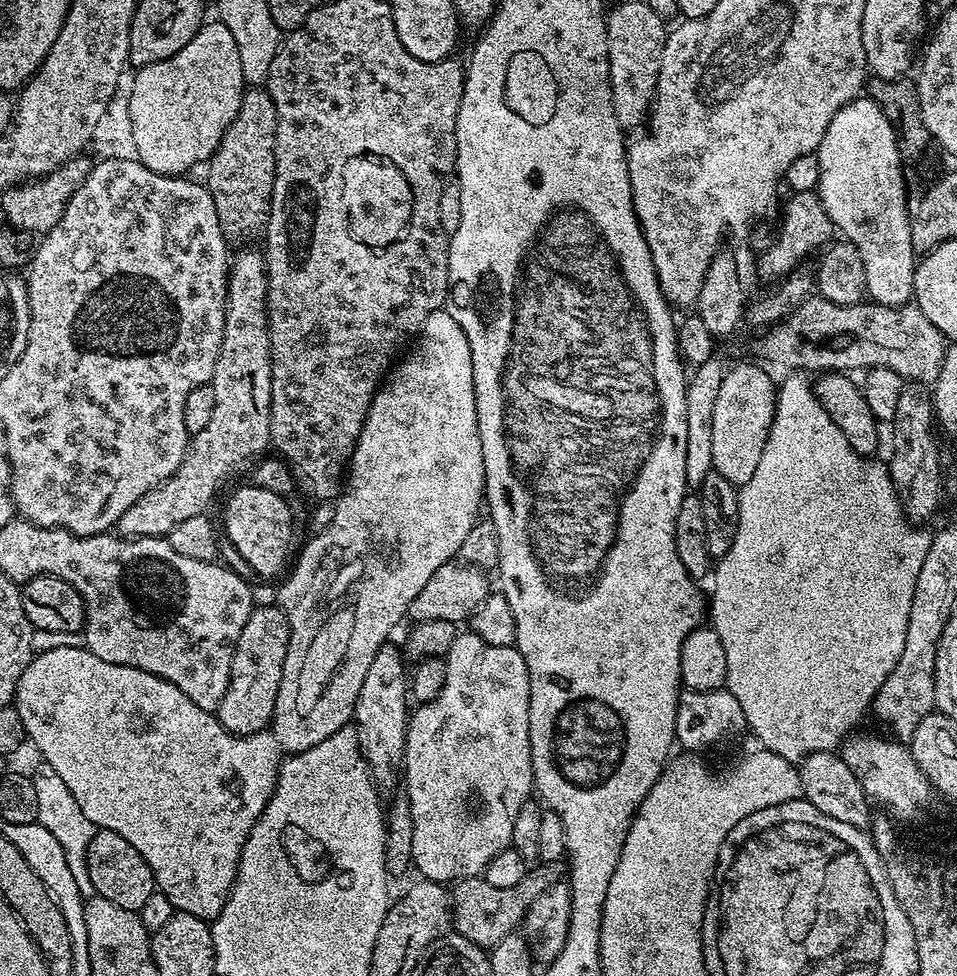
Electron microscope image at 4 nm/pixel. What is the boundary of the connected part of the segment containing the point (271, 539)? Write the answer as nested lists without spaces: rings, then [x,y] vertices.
[[[255,486],[247,487],[238,489],[229,498],[228,505],[224,508],[224,528],[228,531],[228,540],[236,547],[237,554],[258,575],[276,576],[288,556],[288,547],[292,544],[292,515],[278,494],[270,494],[270,490]]]

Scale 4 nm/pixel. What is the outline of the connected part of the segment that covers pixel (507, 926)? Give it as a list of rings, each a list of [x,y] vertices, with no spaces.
[[[555,860],[549,864],[540,862],[529,867],[526,878],[522,878],[522,882],[517,882],[515,886],[504,888],[490,886],[490,882],[486,882],[480,876],[455,881],[450,888],[451,927],[455,935],[464,936],[470,942],[477,944],[479,948],[490,950],[498,942],[502,942],[502,938],[517,931],[523,925],[524,916],[530,910],[531,903],[539,895],[546,894],[550,886],[561,883],[565,876],[565,865]]]

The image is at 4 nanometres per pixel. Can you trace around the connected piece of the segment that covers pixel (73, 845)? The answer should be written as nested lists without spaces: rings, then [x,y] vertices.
[[[37,763],[36,772],[31,773],[34,782],[34,791],[38,793],[38,823],[50,830],[58,840],[62,851],[66,856],[66,863],[74,876],[75,885],[84,898],[91,898],[96,895],[94,882],[90,882],[90,870],[88,869],[88,847],[97,832],[96,825],[82,814],[78,802],[74,802],[74,794],[66,790],[66,782],[54,774],[52,767],[46,763]]]

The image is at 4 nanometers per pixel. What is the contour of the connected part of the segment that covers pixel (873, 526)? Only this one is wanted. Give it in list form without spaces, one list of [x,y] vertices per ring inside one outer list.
[[[788,374],[784,380],[784,385],[779,385],[776,394],[776,418],[772,422],[772,429],[768,435],[766,442],[766,450],[762,450],[762,458],[758,461],[758,466],[754,469],[754,475],[751,476],[750,482],[739,485],[740,501],[738,502],[738,530],[734,534],[734,542],[730,546],[730,550],[726,550],[726,554],[719,557],[714,564],[714,575],[712,580],[712,600],[710,596],[710,626],[718,634],[718,638],[722,638],[722,647],[726,650],[726,678],[727,689],[730,694],[734,694],[734,698],[738,698],[738,706],[742,706],[742,714],[746,718],[750,732],[753,732],[758,739],[764,740],[767,736],[772,736],[772,740],[776,744],[793,744],[800,751],[800,754],[810,752],[831,752],[839,749],[843,745],[846,737],[853,731],[852,728],[866,713],[871,709],[872,700],[878,694],[880,687],[890,674],[890,670],[894,670],[894,666],[898,662],[898,658],[902,658],[902,648],[906,646],[906,622],[910,622],[910,602],[914,602],[914,582],[918,582],[918,570],[922,570],[922,562],[926,559],[926,550],[930,546],[932,536],[929,533],[924,533],[923,527],[917,526],[913,521],[909,520],[904,514],[904,507],[900,505],[900,495],[896,492],[896,487],[891,478],[888,477],[888,465],[876,458],[865,458],[852,449],[850,442],[842,434],[842,430],[838,430],[838,426],[830,418],[830,414],[826,414],[826,410],[820,404],[820,400],[816,397],[813,385],[810,380],[807,380],[807,375],[804,374]]]

